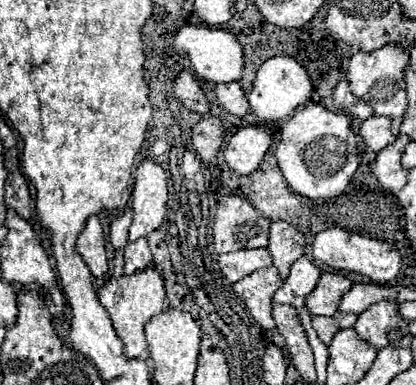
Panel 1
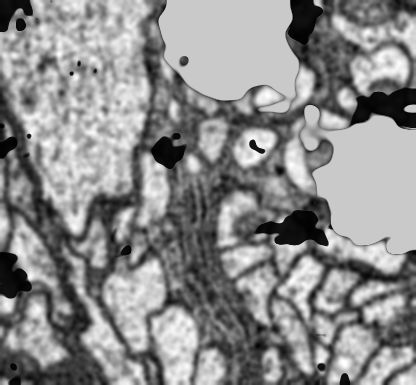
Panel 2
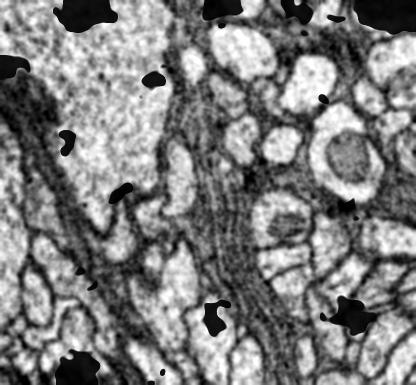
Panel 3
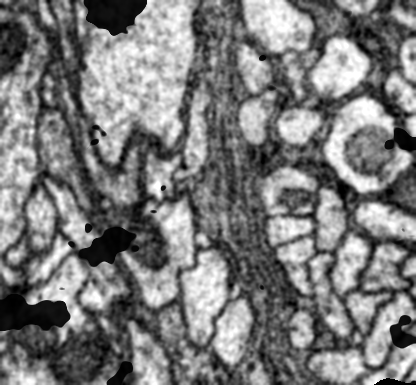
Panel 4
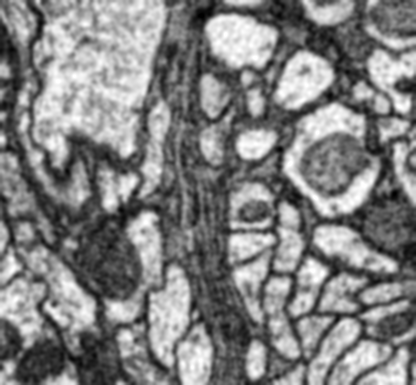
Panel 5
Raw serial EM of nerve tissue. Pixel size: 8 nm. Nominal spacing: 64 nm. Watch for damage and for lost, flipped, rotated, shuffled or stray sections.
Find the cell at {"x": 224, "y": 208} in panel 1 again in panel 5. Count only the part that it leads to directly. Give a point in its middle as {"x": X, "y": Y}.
{"x": 250, "y": 205}

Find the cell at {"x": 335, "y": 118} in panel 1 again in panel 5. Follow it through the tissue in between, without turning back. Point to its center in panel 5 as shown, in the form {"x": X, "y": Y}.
{"x": 326, "y": 164}

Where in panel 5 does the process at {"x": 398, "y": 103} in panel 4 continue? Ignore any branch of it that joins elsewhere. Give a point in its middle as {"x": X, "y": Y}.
{"x": 373, "y": 101}

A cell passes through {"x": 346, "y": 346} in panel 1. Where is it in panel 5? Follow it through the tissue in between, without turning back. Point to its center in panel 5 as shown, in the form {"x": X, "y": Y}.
{"x": 346, "y": 333}

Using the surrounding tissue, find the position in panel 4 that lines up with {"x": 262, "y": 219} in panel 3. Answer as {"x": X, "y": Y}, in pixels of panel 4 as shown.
{"x": 264, "y": 190}

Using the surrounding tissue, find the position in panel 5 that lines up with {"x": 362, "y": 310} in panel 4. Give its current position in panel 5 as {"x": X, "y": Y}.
{"x": 304, "y": 335}

